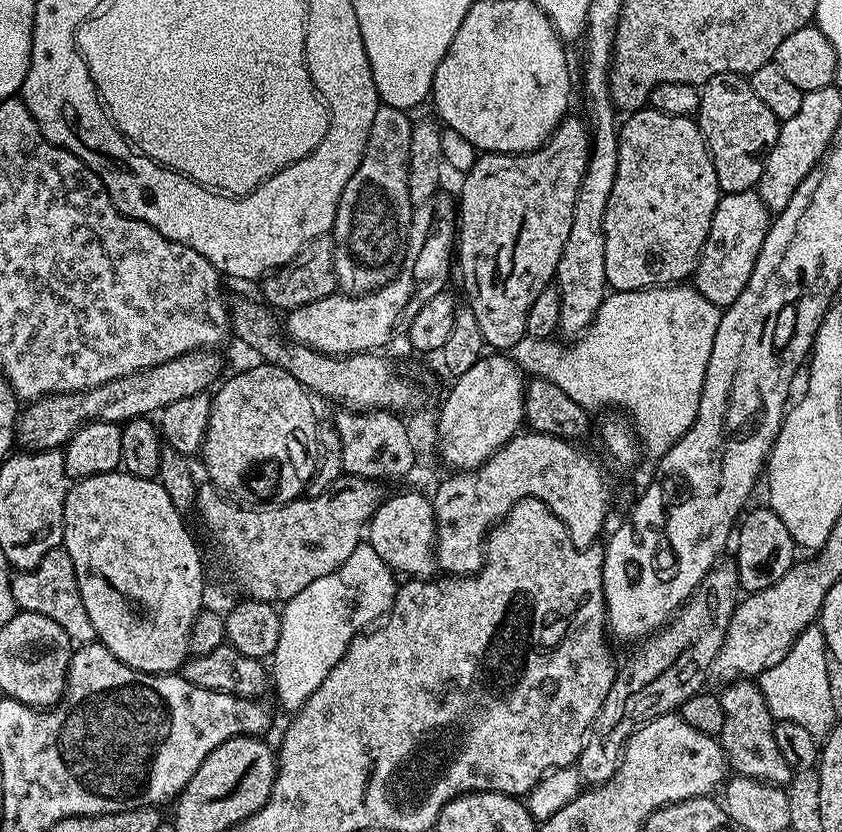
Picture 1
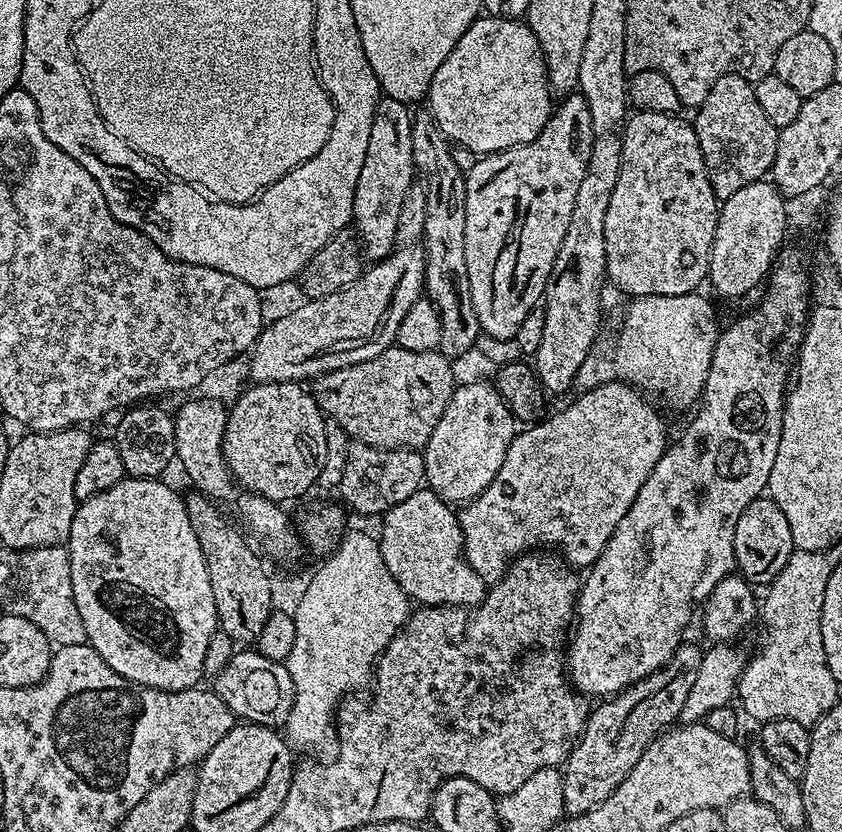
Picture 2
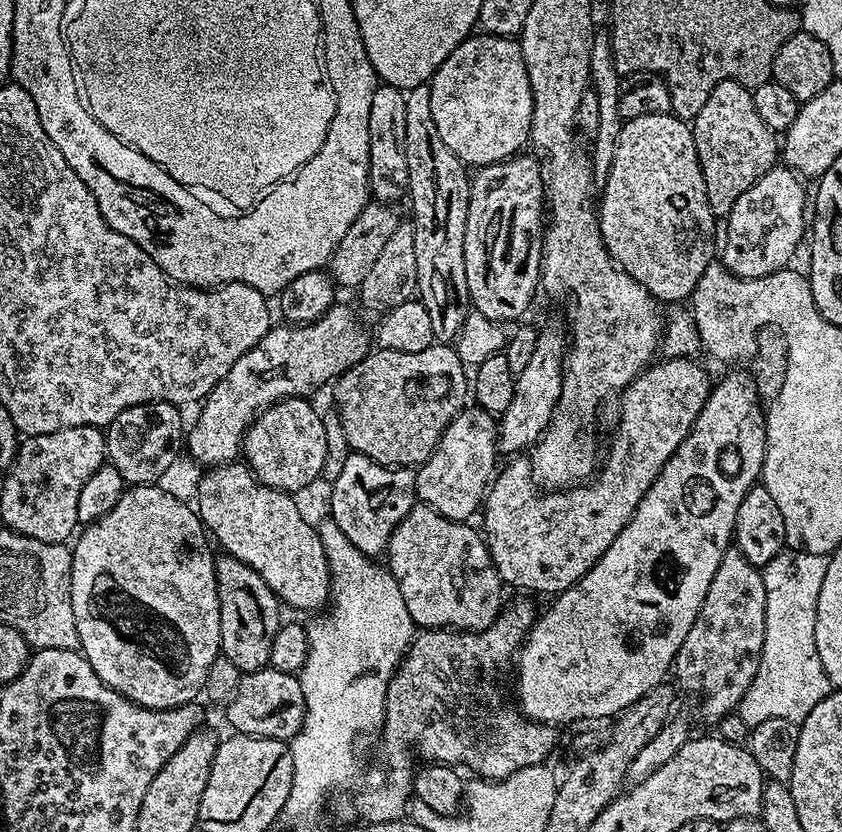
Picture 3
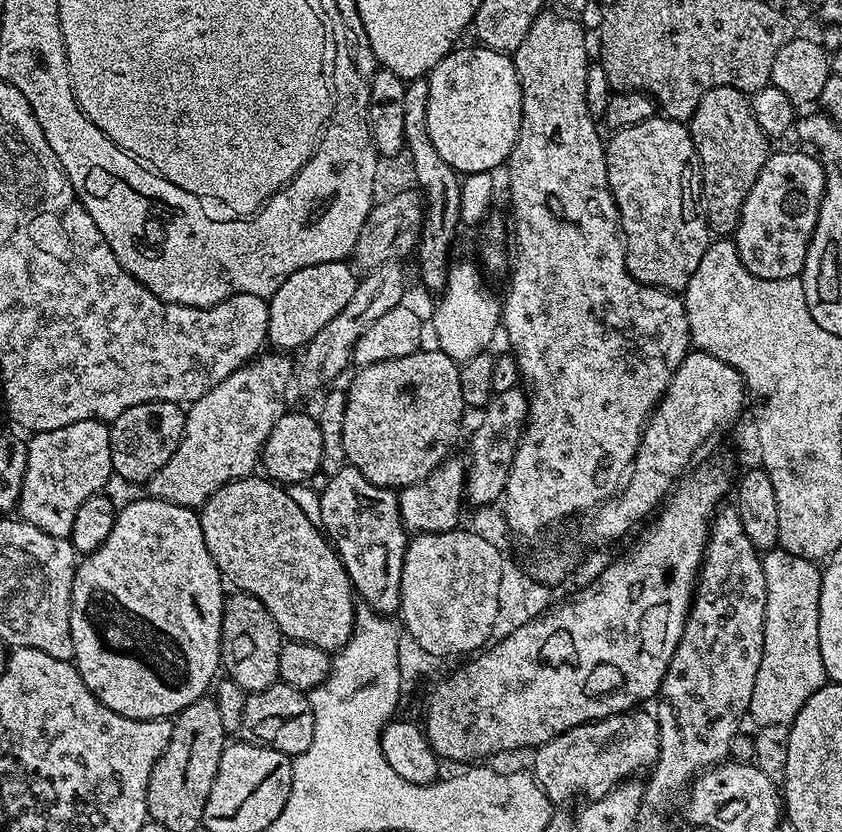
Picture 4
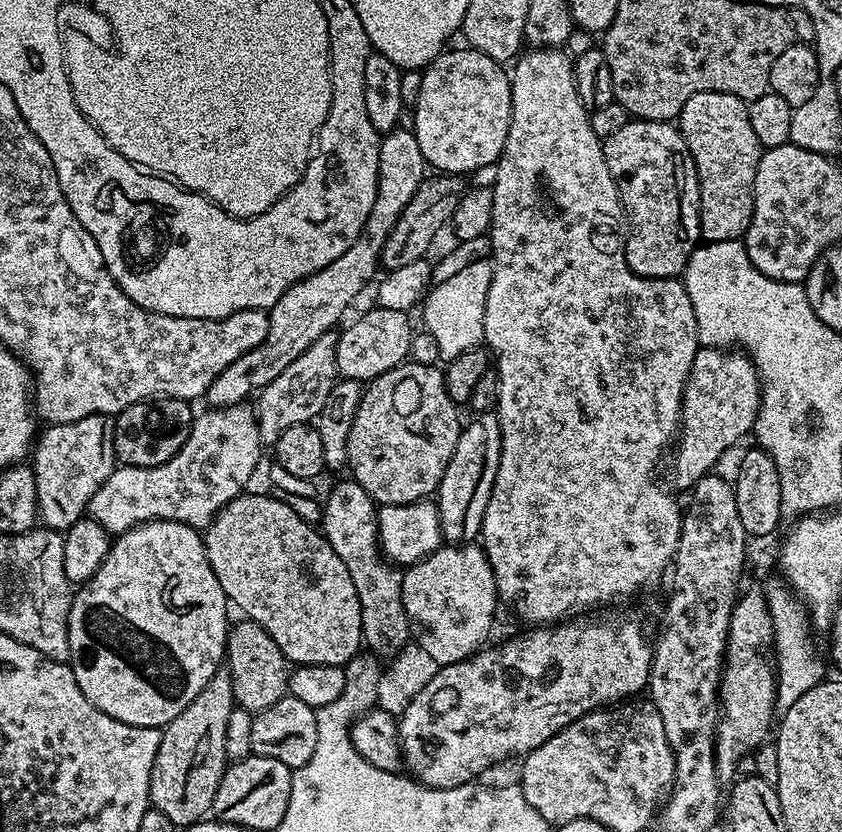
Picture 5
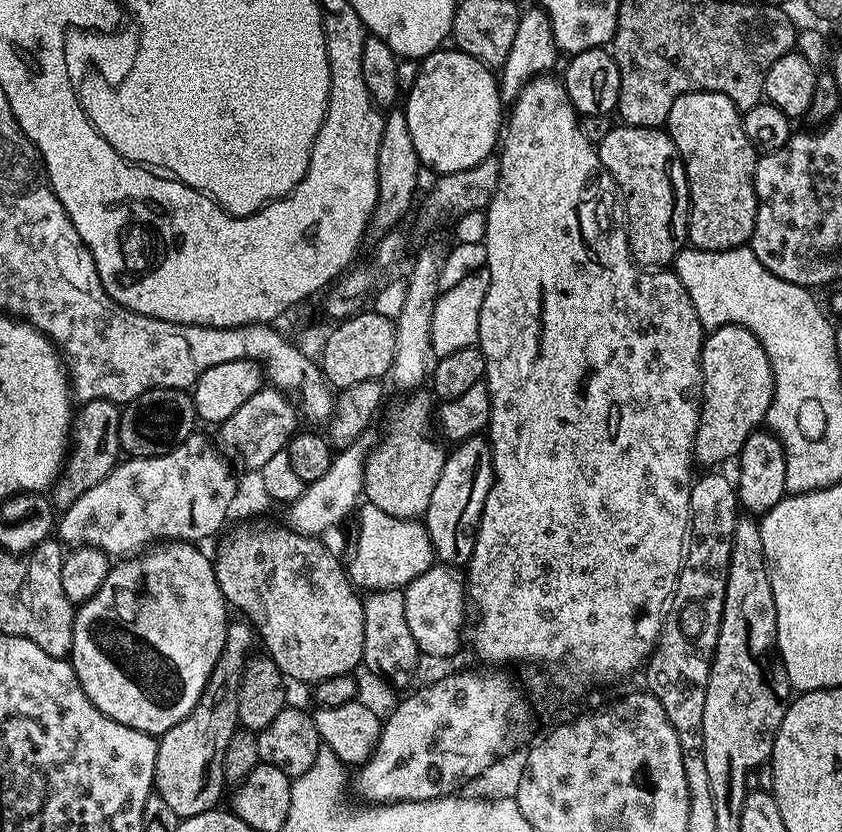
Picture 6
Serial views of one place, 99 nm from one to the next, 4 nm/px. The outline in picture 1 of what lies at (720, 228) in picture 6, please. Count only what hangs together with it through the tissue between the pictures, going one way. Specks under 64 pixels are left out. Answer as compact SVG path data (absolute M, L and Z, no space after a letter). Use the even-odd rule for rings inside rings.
M733 72L714 74L700 88L700 133L708 143L708 153L718 174L721 193L751 192L762 178L764 158L780 133L781 121L754 94L751 79Z

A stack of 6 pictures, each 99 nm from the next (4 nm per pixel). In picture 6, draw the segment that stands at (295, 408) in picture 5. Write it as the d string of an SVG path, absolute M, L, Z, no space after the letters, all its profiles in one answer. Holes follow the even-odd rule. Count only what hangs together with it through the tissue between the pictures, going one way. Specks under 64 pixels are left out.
M264 386L248 398L232 416L221 423L223 440L232 446L243 458L247 469L260 469L271 457L285 449L299 429L297 414L292 411L291 400L280 389Z

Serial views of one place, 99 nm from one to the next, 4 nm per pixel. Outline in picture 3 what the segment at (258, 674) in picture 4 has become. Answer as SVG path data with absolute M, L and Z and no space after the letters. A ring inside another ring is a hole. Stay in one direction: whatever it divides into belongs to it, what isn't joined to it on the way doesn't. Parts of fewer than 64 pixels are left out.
M222 554L214 562L215 566L215 588L218 590L219 604L219 638L221 653L229 658L234 666L238 666L241 673L247 674L256 672L260 668L269 665L270 642L273 641L274 634L280 628L282 617L280 611L282 606L276 595L270 590L266 582L262 581L261 575L252 567L245 563L238 562L234 557Z

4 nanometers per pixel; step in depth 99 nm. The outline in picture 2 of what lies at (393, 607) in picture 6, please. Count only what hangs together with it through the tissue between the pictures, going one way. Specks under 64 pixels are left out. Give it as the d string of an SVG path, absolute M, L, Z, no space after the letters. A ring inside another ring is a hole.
M352 442L348 445L338 493L341 496L339 499L358 515L380 518L398 506L398 502L406 502L406 498L410 498L410 494L417 492L423 484L424 457L417 449L375 448L369 444Z

